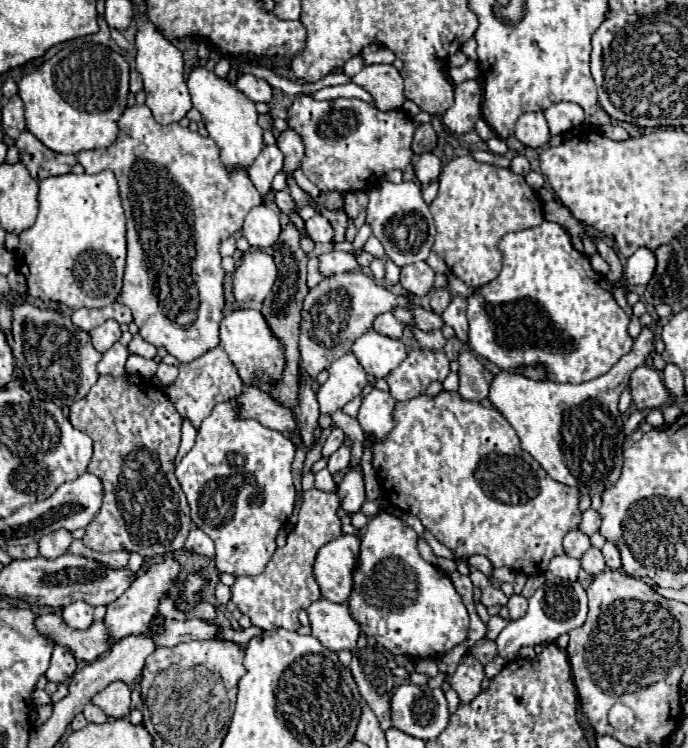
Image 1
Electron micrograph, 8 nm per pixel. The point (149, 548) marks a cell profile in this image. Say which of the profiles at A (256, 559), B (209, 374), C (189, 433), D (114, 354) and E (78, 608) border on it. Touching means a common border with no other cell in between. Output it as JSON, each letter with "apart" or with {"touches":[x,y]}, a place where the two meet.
{"A":{"touches":[184,494]},"B":{"touches":[172,403]},"C":{"touches":[180,439]},"D":{"touches":[112,375]},"E":"apart"}

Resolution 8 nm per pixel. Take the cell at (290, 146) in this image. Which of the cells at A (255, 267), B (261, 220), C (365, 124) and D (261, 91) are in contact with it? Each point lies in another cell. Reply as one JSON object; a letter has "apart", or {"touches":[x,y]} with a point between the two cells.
{"A":"apart","B":"apart","C":{"touches":[303,143]},"D":"apart"}

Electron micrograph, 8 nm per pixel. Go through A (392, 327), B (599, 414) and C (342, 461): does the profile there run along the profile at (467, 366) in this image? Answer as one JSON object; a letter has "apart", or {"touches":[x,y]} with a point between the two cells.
{"A":"apart","B":{"touches":[489,386]},"C":"apart"}

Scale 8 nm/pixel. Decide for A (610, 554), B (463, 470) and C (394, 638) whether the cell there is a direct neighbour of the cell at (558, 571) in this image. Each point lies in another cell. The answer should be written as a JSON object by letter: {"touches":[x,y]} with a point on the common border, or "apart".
{"A":"apart","B":{"touches":[552,559]},"C":"apart"}

